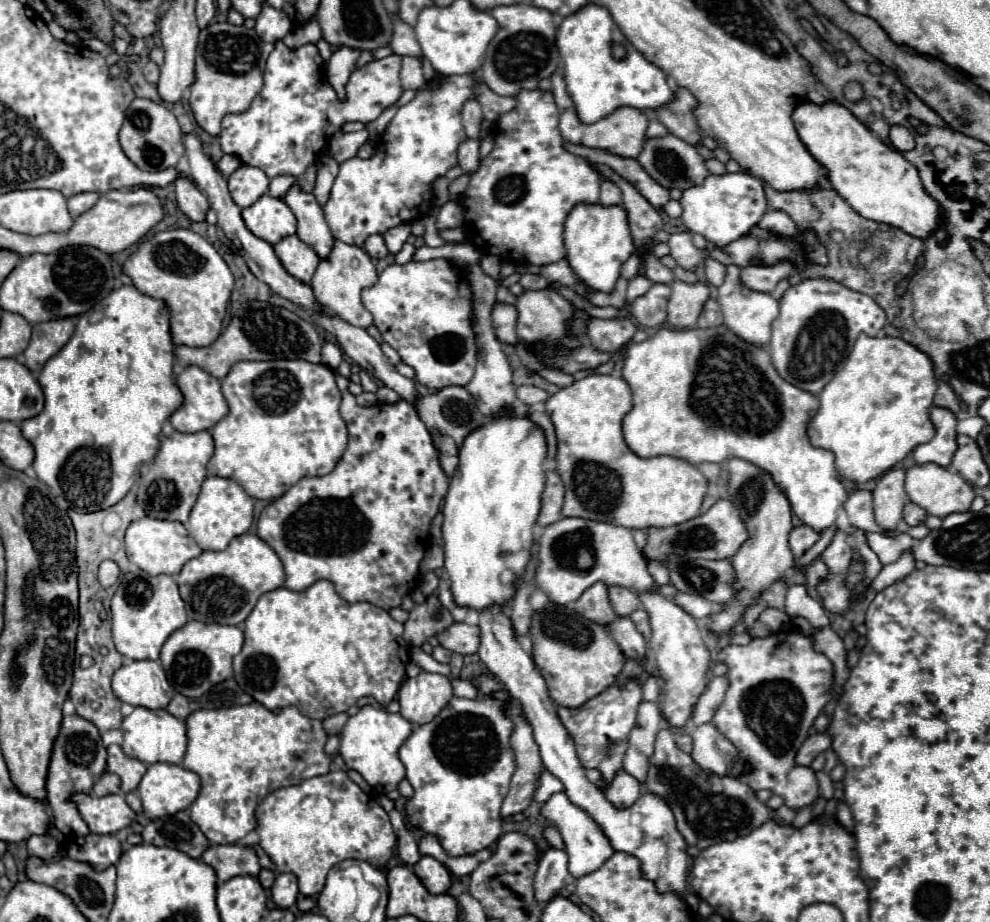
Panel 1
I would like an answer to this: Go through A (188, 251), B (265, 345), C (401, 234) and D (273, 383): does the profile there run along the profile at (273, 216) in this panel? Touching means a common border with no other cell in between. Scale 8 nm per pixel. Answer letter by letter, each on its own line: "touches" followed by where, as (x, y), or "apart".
A: apart
B: apart
C: apart
D: apart

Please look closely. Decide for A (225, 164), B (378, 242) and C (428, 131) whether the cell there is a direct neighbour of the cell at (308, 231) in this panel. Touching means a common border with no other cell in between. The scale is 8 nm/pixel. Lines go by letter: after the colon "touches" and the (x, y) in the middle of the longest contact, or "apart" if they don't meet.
A: apart
B: apart
C: touches (327, 224)

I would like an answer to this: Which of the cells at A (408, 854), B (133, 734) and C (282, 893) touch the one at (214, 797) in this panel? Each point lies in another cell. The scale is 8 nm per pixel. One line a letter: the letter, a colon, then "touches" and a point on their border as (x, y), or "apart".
A: apart
B: touches (186, 742)
C: apart

